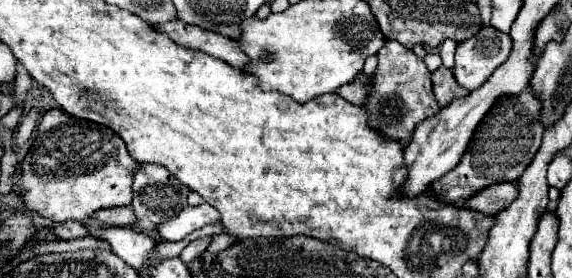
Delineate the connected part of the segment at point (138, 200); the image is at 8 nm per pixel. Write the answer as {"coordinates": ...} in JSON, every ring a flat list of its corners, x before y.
{"coordinates":[[141,164,139,170,133,174,133,210,137,216,137,222,133,228,143,230,143,232,153,232,155,226,171,214,177,214,181,208,187,206,187,188,179,186,177,180,165,170,163,166,157,164]]}

